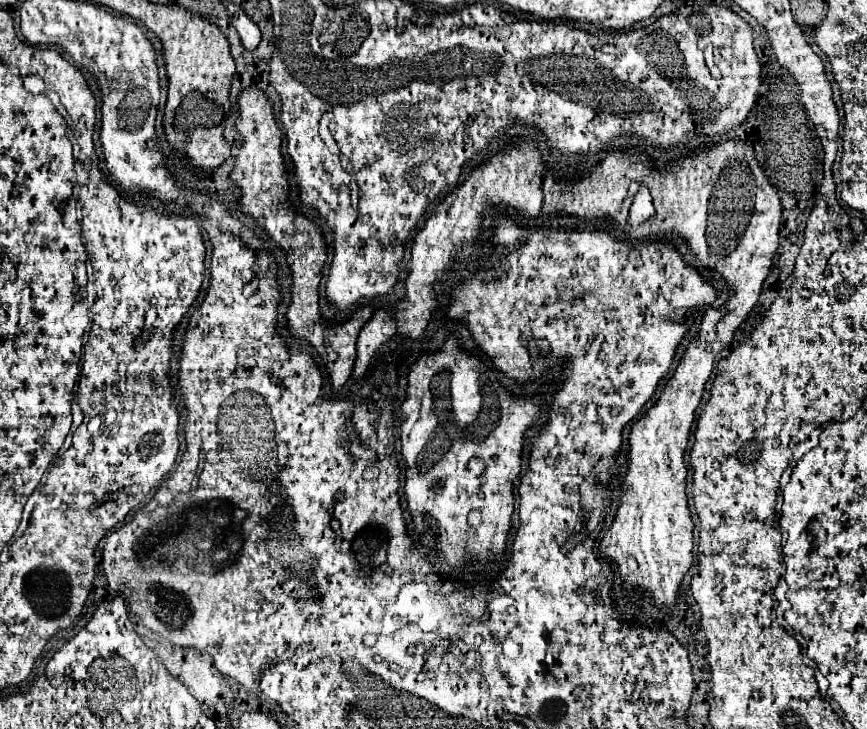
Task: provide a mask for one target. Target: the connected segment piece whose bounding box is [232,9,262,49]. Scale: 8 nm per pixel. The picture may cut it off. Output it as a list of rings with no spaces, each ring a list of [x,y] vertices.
[[[242,9],[238,11],[238,15],[236,15],[236,19],[232,21],[232,25],[238,29],[238,35],[240,35],[240,39],[242,39],[242,45],[244,45],[246,49],[256,49],[256,47],[258,47],[258,43],[260,43],[260,39],[262,39],[262,33],[260,33],[258,25],[256,25]]]

